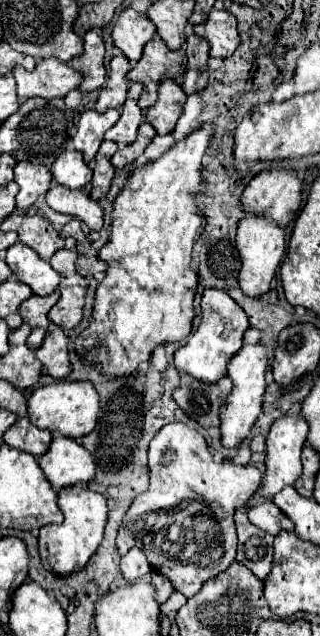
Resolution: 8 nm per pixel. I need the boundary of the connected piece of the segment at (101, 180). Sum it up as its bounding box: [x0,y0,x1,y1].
[90,141,116,201]

